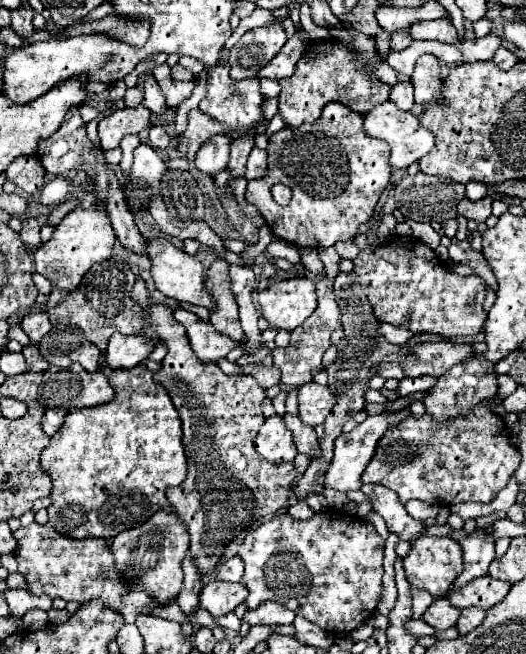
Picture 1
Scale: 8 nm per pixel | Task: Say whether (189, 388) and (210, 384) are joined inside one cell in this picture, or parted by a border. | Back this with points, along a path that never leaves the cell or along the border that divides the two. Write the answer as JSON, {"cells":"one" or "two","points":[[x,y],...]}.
{"cells":"one","points":[[199,387]]}

